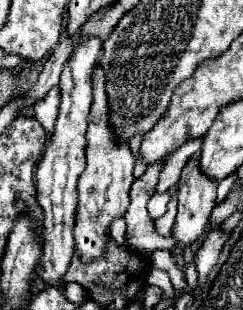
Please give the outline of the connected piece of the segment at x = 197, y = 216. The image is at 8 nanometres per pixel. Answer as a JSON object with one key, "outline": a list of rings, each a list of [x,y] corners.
{"outline":[[[192,154],[178,182],[178,216],[172,230],[178,246],[200,240],[210,212],[216,206],[216,184],[216,180],[200,170],[198,154]]]}

